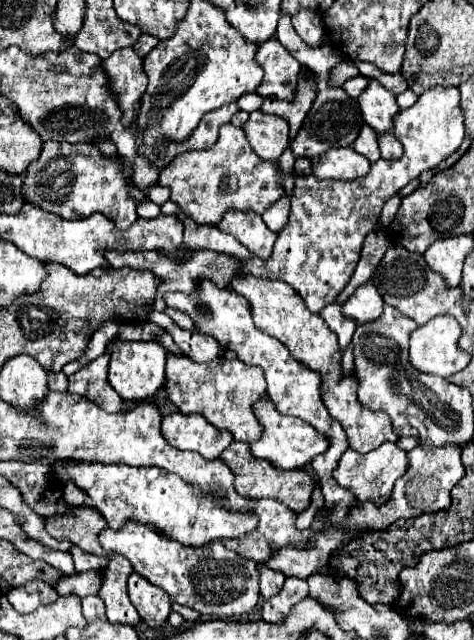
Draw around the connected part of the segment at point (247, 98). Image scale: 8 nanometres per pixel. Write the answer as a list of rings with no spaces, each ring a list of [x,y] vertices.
[[[244,93],[244,97],[240,97],[240,101],[236,101],[236,103],[240,105],[242,111],[252,113],[252,111],[260,109],[260,105],[264,103],[264,97],[258,95],[258,93]]]

